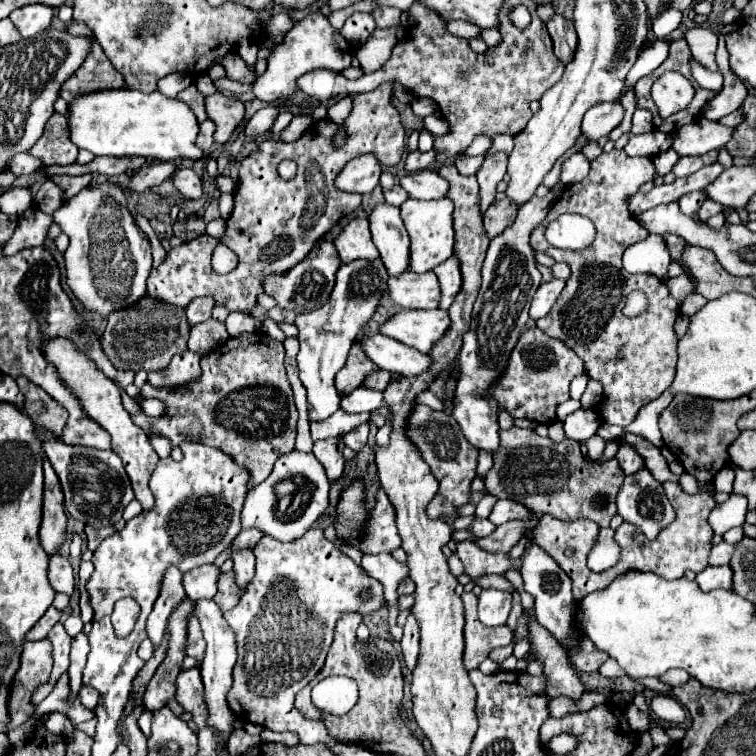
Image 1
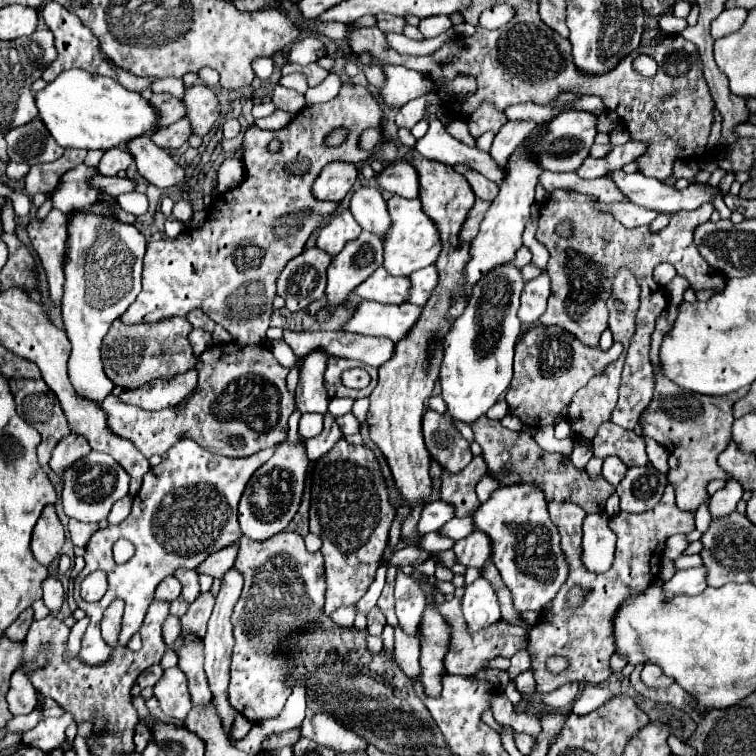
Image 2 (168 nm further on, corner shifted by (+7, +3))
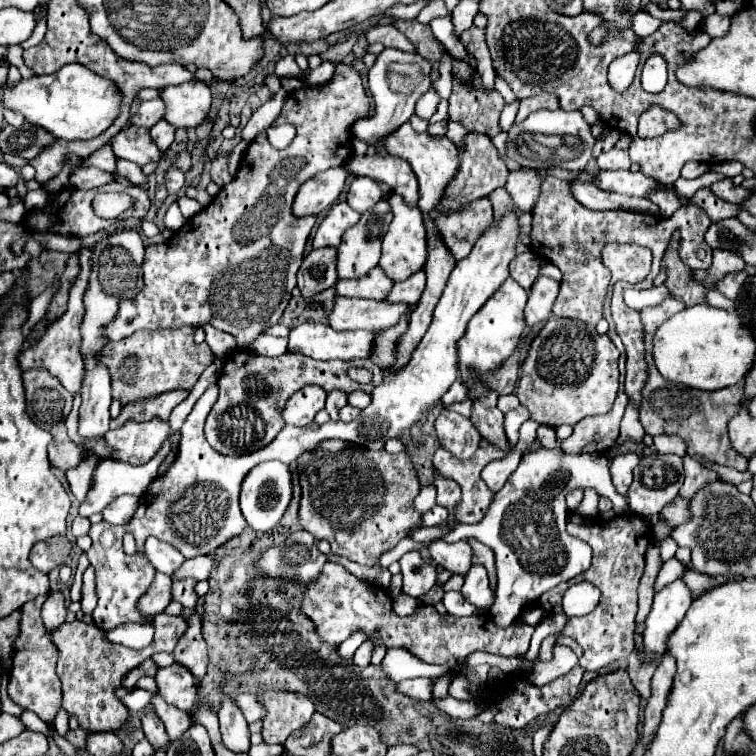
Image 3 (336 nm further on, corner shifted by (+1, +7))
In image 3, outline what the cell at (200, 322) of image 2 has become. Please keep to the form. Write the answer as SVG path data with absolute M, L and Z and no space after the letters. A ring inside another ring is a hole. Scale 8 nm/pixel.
M203 325L203 331L207 333L205 343L211 347L211 351L213 351L219 359L223 359L225 355L229 355L231 351L237 349L235 337L231 337L229 333L223 333L223 331L215 329L213 325Z

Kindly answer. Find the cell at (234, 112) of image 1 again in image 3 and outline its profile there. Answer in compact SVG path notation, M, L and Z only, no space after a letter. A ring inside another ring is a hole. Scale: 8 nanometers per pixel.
M191 79L183 85L161 89L161 99L167 105L165 119L175 127L199 127L211 109L211 89L207 83Z

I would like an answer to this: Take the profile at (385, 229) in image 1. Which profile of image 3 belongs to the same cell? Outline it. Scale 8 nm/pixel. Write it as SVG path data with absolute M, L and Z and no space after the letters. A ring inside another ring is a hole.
M355 177L347 193L347 203L359 213L367 213L367 209L373 209L375 203L383 199L385 195L379 189L379 183L369 177Z

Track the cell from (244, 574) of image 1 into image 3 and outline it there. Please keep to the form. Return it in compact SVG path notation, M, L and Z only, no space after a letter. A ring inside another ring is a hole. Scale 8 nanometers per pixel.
M229 695L221 697L221 707L217 711L221 723L223 743L231 751L249 751L249 729L243 713L235 705L235 699Z

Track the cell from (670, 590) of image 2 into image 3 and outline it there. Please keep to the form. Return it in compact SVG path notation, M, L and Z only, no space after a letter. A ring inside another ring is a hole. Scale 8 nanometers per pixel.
M677 579L655 593L653 607L645 621L647 627L643 633L643 643L645 643L645 651L647 651L645 661L649 661L653 653L663 655L665 639L681 623L691 601L693 601L691 589L687 589L687 585L683 585L683 579Z

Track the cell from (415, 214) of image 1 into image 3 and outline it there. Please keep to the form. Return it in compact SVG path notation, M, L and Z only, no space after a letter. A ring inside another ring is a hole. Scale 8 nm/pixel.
M391 193L387 203L391 205L393 211L393 221L389 225L387 235L383 237L383 253L381 253L381 261L379 267L385 271L385 275L393 281L405 281L409 279L413 273L421 271L427 263L427 237L425 237L425 225L423 225L423 215L419 211L419 207L415 205L407 205L403 201L403 197L399 197L397 193Z

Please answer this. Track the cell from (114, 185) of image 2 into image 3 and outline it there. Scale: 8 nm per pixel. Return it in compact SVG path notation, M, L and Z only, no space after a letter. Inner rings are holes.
M89 167L89 169L77 169L71 177L69 177L71 185L75 189L99 189L103 185L109 185L115 181L113 173Z

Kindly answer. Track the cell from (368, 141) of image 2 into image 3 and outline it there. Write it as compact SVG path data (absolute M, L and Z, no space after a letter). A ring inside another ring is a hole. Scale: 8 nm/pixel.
M383 49L369 69L369 89L375 101L375 113L369 119L355 123L353 133L355 139L365 145L381 145L391 133L395 133L403 123L409 121L415 109L415 101L429 89L431 85L431 65L421 55L403 53L397 49Z

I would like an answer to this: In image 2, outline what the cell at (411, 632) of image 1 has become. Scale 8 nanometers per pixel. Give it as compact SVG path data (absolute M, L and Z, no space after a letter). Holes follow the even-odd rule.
M399 569L395 583L395 613L407 635L417 633L417 625L421 621L423 609L425 609L425 589L417 579L405 575Z

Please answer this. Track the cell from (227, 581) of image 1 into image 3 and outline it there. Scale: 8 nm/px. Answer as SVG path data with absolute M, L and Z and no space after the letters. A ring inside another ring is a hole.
M199 603L195 613L185 619L188 628L173 651L175 661L183 663L199 681L206 675L209 663L208 645L202 636L203 613L205 607Z

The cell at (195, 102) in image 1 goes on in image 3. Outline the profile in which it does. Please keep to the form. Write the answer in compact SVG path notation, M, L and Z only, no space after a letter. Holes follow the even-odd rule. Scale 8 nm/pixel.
M161 99L143 101L141 107L139 107L139 111L137 111L137 115L133 117L133 125L151 129L161 119L163 119L163 101Z

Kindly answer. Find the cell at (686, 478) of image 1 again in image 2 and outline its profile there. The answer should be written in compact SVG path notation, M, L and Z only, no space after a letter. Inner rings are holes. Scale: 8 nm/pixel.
M645 437L645 446L651 464L662 473L668 473L670 470L668 465L669 451L649 437Z

